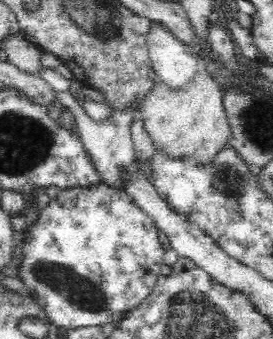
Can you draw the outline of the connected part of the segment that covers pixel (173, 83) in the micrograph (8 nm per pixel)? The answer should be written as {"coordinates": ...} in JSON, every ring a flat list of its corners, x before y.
{"coordinates":[[156,22,150,25,147,44,156,80,167,85,170,91,184,91,198,73,201,59]]}

